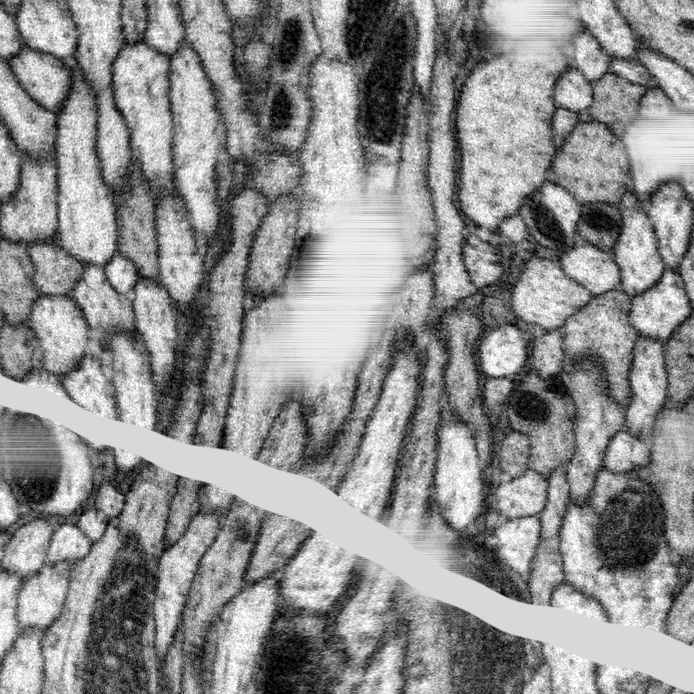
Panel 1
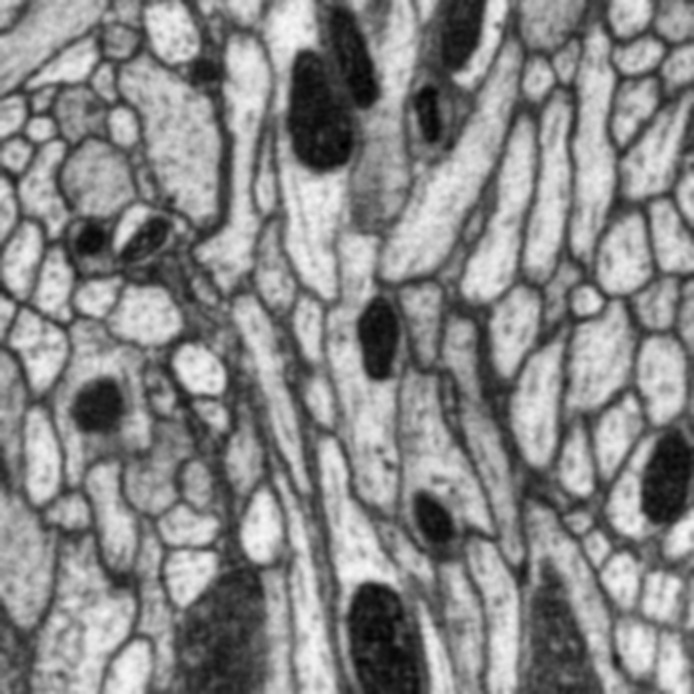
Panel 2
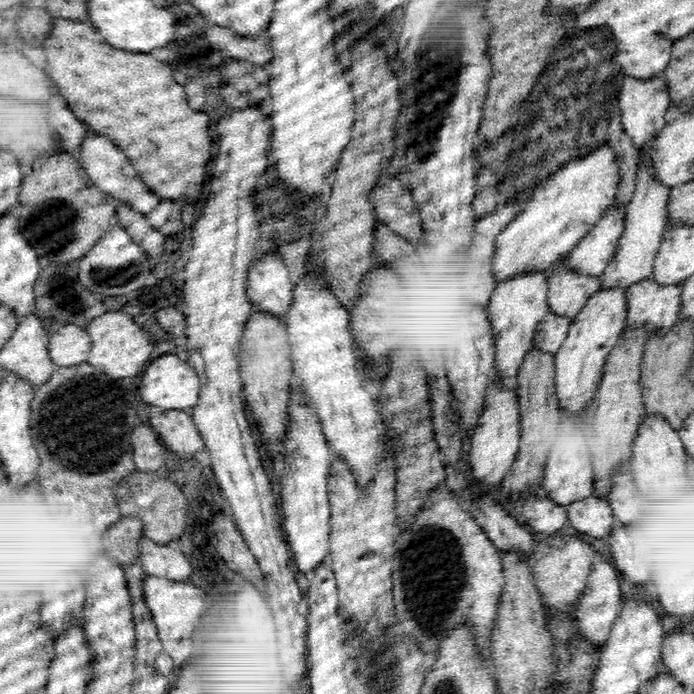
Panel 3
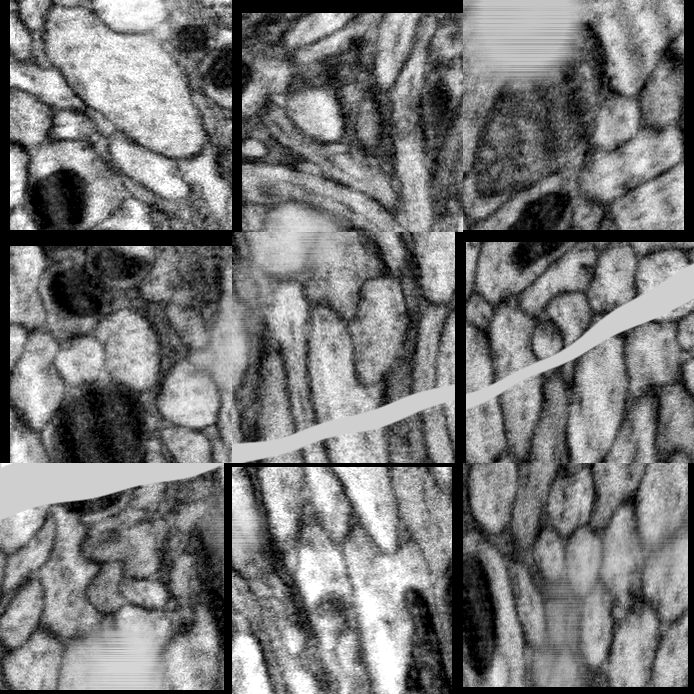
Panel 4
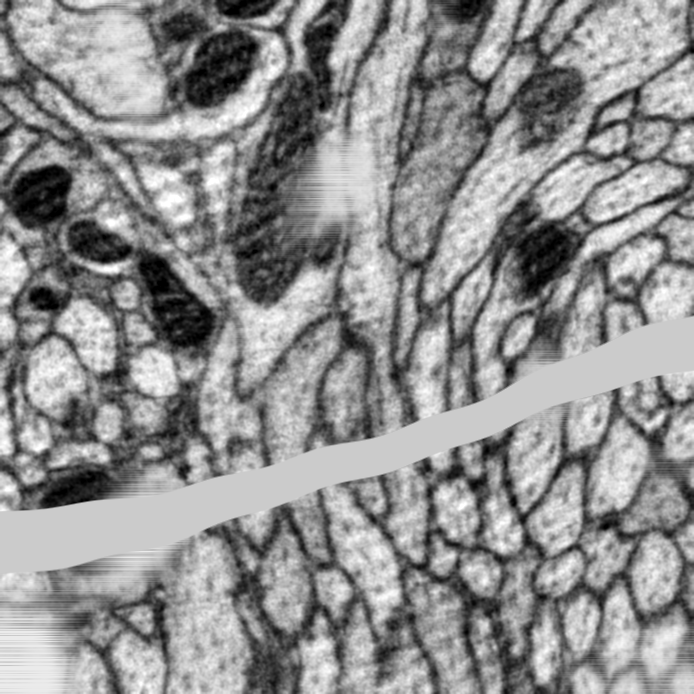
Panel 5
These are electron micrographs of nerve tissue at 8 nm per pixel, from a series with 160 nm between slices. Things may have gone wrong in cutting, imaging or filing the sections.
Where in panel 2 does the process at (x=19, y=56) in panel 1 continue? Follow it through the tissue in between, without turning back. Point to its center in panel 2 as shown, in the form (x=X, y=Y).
(x=637, y=98)

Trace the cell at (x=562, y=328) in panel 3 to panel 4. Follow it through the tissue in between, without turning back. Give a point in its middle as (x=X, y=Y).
(x=548, y=340)

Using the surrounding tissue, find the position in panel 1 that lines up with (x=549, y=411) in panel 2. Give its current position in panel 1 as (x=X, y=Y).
(x=159, y=405)

